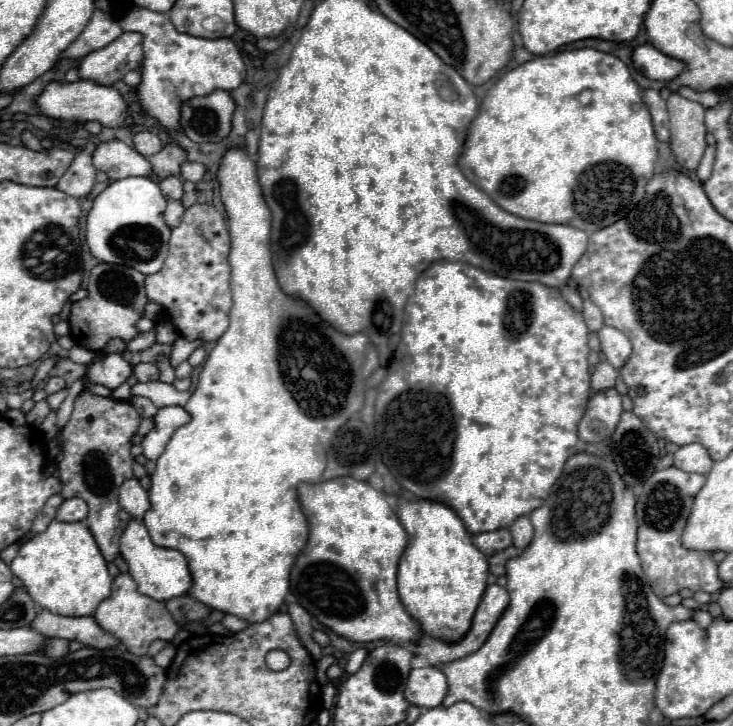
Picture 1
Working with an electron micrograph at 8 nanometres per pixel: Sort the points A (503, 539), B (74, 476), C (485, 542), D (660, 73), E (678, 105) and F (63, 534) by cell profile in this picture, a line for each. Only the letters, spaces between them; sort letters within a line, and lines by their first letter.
A C
B
D
E
F

